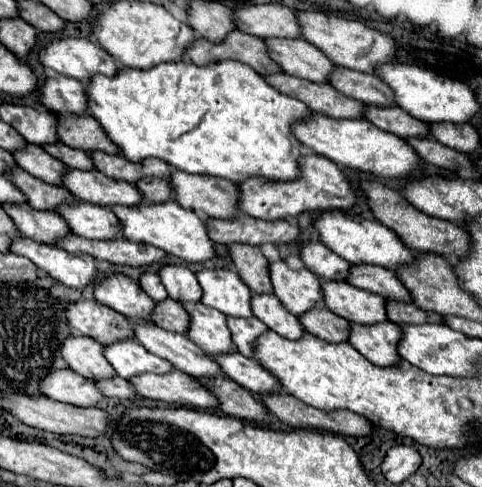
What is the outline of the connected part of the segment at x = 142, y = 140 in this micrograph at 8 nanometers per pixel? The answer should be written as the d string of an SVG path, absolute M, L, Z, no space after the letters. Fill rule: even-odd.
M179 61L179 63L159 63L157 67L151 67L147 71L139 71L139 69L121 69L115 77L105 77L105 75L95 75L91 79L91 83L87 85L87 95L89 95L89 111L91 115L101 123L101 127L107 131L107 135L121 147L125 159L133 161L133 163L141 163L145 161L147 157L157 157L157 159L163 159L167 161L169 165L173 165L175 169L181 169L181 171L187 171L187 173L193 173L193 175L211 175L211 177L221 177L221 179L227 179L235 185L243 183L245 179L249 177L261 177L265 181L293 181L299 177L299 157L305 153L305 147L295 141L295 135L293 135L293 125L297 123L303 123L305 119L309 119L311 115L311 109L301 103L299 99L293 99L293 97L287 97L279 91L275 91L275 87L267 85L265 79L253 71L251 67L239 63L239 61L219 61L219 63L213 63L213 65L207 65L207 67L197 67L195 63L191 61Z

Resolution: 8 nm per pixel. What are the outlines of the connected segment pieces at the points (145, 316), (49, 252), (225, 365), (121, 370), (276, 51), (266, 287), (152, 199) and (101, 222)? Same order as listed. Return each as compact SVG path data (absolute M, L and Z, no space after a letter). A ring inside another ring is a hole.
M109 275L105 281L95 285L95 299L135 323L155 325L151 321L151 313L157 303L151 301L145 291L125 275Z
M27 237L13 241L11 251L15 255L23 255L31 259L41 271L45 271L47 275L51 275L53 279L57 279L59 283L71 289L83 289L97 281L95 259L91 259L91 255L83 255L83 253L73 255L59 247L37 243Z
M239 351L217 355L213 359L221 365L225 375L229 375L229 379L237 381L241 387L249 389L251 393L269 395L269 393L281 391L281 385L277 383L277 379L267 369L263 369L263 365L259 365L255 359L243 357Z
M135 339L113 343L105 347L107 361L115 367L117 375L123 379L133 379L141 373L171 373L173 367L165 359L151 355L143 345L135 343Z
M265 39L271 59L283 67L285 73L313 83L329 83L329 75L337 69L327 55L305 39Z
M235 243L229 247L239 277L253 293L273 293L269 277L269 261L259 247Z
M141 179L137 189L143 193L145 203L165 203L173 199L173 187L169 179Z
M79 203L61 207L57 211L69 223L75 235L97 241L111 241L123 237L123 225L109 207L99 207L93 203Z

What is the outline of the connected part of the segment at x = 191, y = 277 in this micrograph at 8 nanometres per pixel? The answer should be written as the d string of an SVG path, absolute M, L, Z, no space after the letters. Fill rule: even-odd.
M165 265L159 271L159 277L161 277L161 281L163 281L171 299L175 299L179 303L187 303L187 301L197 303L201 299L199 281L189 267Z

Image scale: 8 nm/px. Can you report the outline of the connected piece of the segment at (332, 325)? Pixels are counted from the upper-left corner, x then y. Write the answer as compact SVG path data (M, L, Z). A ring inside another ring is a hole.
M327 307L307 311L305 315L299 317L299 321L307 329L307 333L311 333L311 335L327 341L327 343L345 343L345 341L349 341L351 325L347 323L347 319L335 315Z

